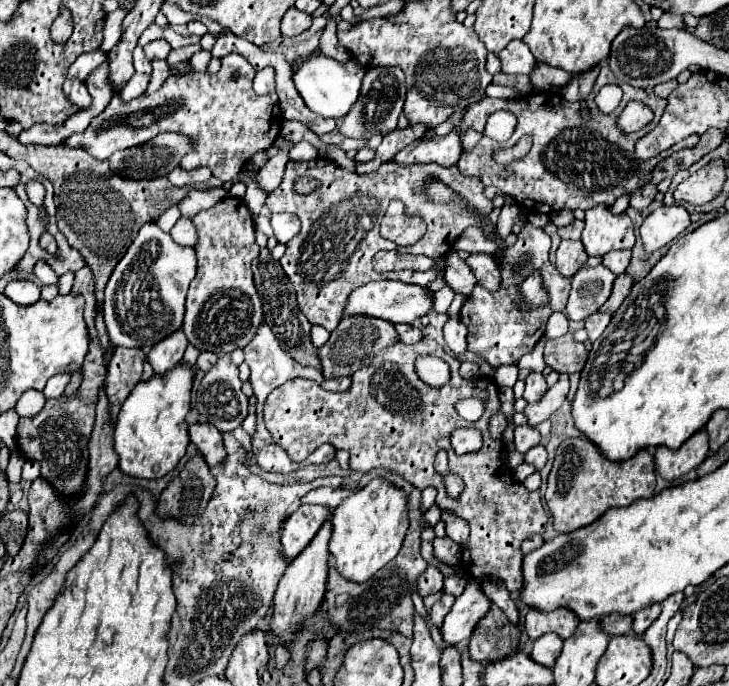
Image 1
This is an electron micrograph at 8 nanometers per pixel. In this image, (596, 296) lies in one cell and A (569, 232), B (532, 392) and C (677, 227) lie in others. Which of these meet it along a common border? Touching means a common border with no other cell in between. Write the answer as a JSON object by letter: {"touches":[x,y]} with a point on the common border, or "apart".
{"A":"apart","B":"apart","C":"apart"}

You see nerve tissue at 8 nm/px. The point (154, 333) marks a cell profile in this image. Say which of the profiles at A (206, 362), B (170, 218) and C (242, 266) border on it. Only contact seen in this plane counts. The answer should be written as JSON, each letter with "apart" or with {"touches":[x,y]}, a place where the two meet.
{"A":"apart","B":{"touches":[160,227]},"C":{"touches":[189,286]}}

